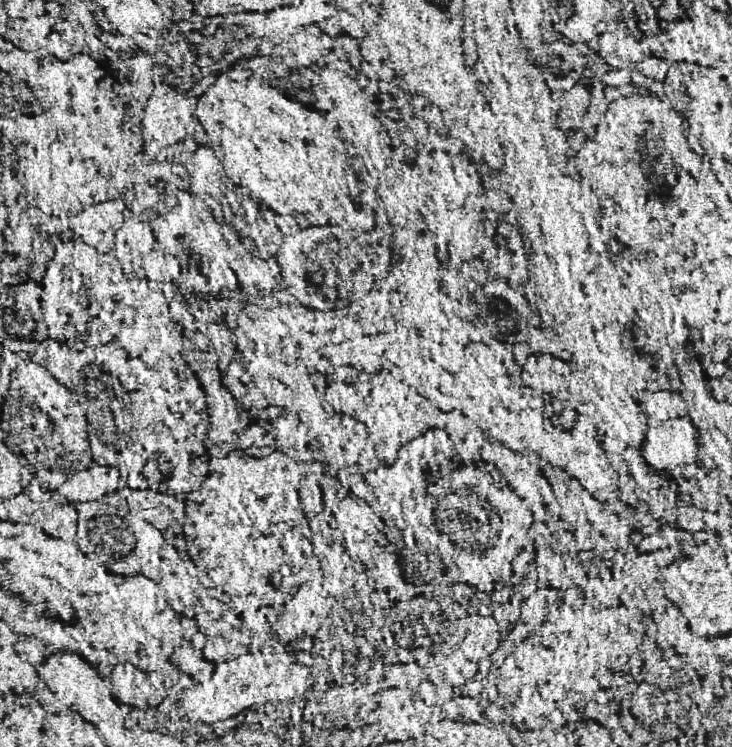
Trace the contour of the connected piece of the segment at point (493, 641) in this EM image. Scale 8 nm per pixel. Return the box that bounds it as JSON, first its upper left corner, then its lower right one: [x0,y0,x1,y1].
[459,616,501,662]

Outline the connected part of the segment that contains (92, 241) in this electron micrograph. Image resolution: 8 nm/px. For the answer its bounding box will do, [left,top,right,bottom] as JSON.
[71,200,123,254]

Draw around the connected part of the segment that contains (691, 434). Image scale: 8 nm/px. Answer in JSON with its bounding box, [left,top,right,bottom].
[643,416,697,470]

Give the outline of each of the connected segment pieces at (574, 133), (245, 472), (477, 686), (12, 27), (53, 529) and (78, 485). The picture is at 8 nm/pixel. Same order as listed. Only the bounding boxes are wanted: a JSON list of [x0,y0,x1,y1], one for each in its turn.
[[565,128,585,152],[185,450,311,598],[461,670,483,694],[5,16,53,52],[41,506,75,538],[57,466,125,502]]

